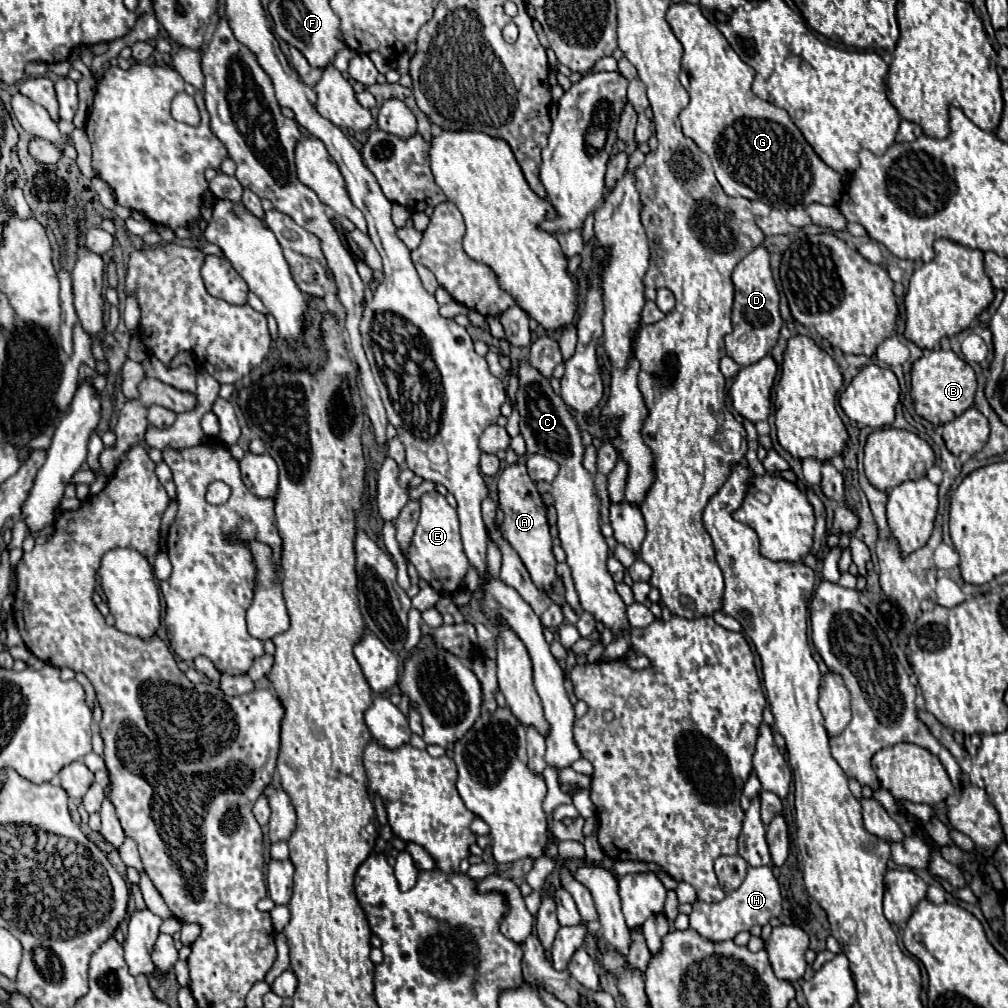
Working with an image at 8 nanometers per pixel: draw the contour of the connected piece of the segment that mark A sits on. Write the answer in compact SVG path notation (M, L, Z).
M524 459L516 465L508 465L500 477L498 477L498 491L500 491L500 509L504 511L504 523L502 531L508 543L512 543L514 551L520 555L524 567L528 569L532 581L542 591L550 591L552 583L556 581L556 559L552 553L552 537L546 521L546 507L542 503L542 497L534 485L534 481L528 477Z

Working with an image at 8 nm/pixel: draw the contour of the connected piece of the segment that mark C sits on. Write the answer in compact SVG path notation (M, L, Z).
M528 361L518 365L520 387L516 391L516 407L520 413L520 433L526 441L526 449L532 455L546 455L560 465L558 475L552 481L554 507L558 511L558 531L562 549L566 551L566 563L572 569L574 585L584 611L592 611L596 621L604 623L616 635L622 629L628 629L626 605L614 589L612 575L606 569L608 545L600 531L600 499L596 495L594 479L584 469L584 445L576 419L570 415L568 405L562 397L550 387L550 381Z

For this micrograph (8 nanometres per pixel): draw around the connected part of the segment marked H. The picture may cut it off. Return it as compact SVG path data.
M750 867L742 885L728 893L720 903L694 903L694 911L690 913L690 927L700 933L704 939L718 943L726 939L734 939L740 931L750 931L754 925L764 927L772 917L778 917L782 911L782 895L776 877L770 867Z

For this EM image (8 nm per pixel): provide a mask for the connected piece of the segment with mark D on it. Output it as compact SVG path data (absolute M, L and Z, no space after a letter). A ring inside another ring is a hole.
M756 247L750 251L734 269L734 313L732 313L732 333L724 337L726 353L740 367L748 367L762 357L766 357L778 341L778 333L782 327L782 319L778 313L778 289L770 271L770 253L764 247Z

